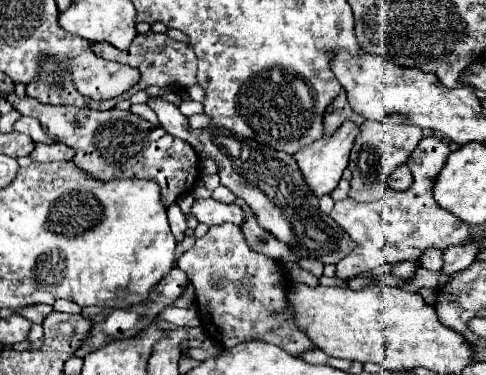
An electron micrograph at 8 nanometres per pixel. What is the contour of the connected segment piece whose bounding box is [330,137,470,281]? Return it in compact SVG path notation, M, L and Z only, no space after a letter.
M424 137L408 161L408 167L414 175L412 189L408 191L388 189L374 203L358 203L354 199L334 203L330 217L356 243L356 249L336 265L336 277L348 281L384 263L418 261L420 255L430 247L442 251L446 247L460 245L470 239L470 227L464 221L456 219L450 211L444 211L432 197L434 177L444 167L448 155L450 155L448 143L444 143L440 137Z

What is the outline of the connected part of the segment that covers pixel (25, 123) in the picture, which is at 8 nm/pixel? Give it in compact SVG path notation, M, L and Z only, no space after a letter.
M20 117L20 119L14 123L14 131L30 135L30 137L32 137L34 141L38 141L38 143L52 143L52 139L48 139L48 135L44 133L42 125L40 125L38 119L34 119L34 117Z

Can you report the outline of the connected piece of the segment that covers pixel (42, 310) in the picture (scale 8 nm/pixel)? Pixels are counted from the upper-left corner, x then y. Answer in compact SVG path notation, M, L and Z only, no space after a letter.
M32 305L32 307L24 307L24 309L20 309L18 313L24 315L24 317L28 317L30 323L42 323L44 315L52 313L52 307L50 307L50 305Z

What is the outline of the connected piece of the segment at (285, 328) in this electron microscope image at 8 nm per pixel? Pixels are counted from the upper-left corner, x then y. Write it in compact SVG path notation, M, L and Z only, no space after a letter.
M224 223L210 227L208 233L196 239L194 247L180 257L178 267L194 283L202 325L214 341L224 347L234 347L258 339L278 345L292 355L314 349L314 343L298 331L290 319L292 309L286 301L284 269L278 261L252 251L238 225Z

